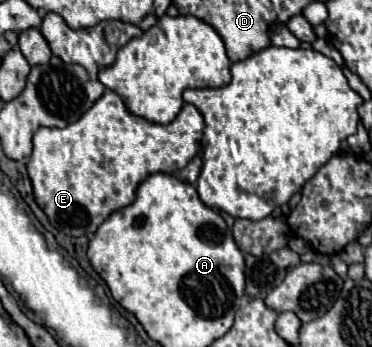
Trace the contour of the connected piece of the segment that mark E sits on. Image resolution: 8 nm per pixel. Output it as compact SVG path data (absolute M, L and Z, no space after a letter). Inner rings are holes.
M106 90L78 122L66 128L40 128L34 134L34 152L28 158L26 168L32 182L36 204L46 212L54 228L62 230L68 236L92 238L96 228L110 214L134 202L136 188L144 178L156 172L174 174L182 170L198 154L202 132L204 132L204 118L192 104L184 104L176 120L162 126L132 116L122 98L116 92Z

